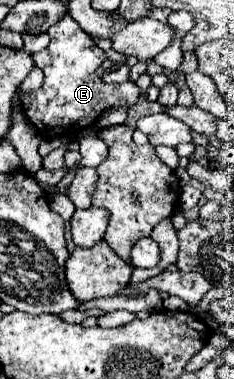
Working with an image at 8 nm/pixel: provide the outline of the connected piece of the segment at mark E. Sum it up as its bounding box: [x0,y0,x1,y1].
[22,16,140,136]

